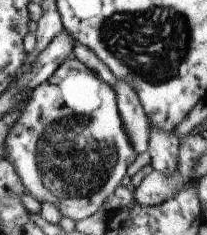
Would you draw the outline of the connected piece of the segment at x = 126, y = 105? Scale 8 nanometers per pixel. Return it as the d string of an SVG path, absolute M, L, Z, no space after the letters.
M118 80L114 85L120 118L124 123L128 138L138 154L148 150L150 123L138 95L135 95L125 80Z

